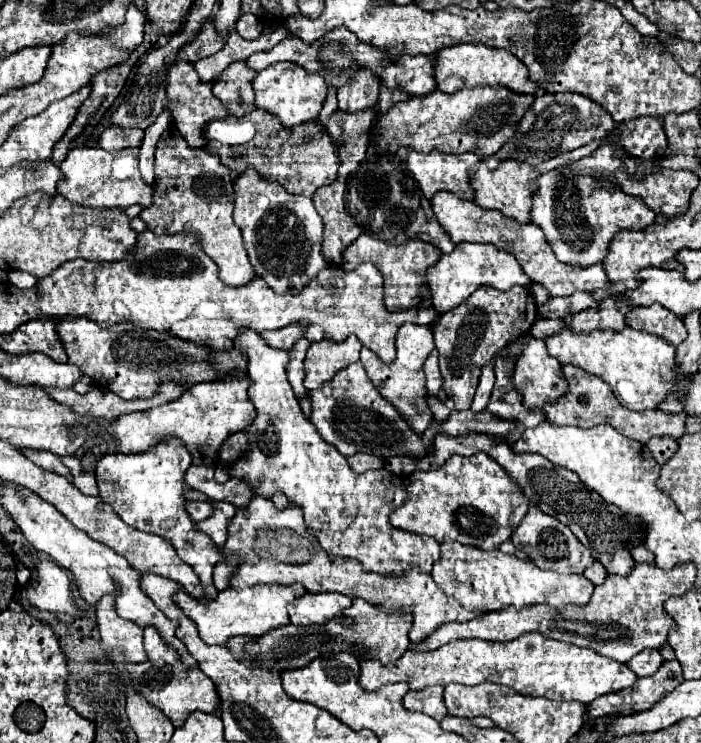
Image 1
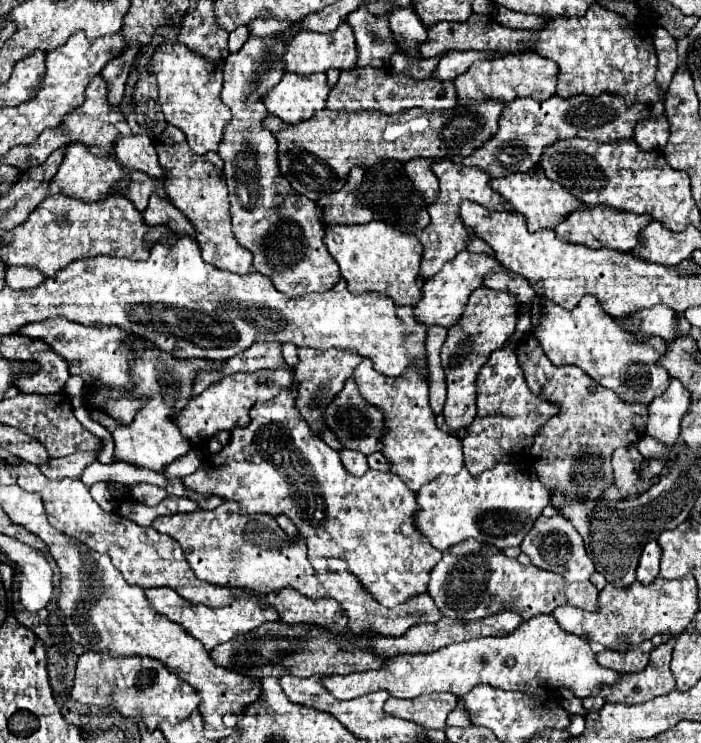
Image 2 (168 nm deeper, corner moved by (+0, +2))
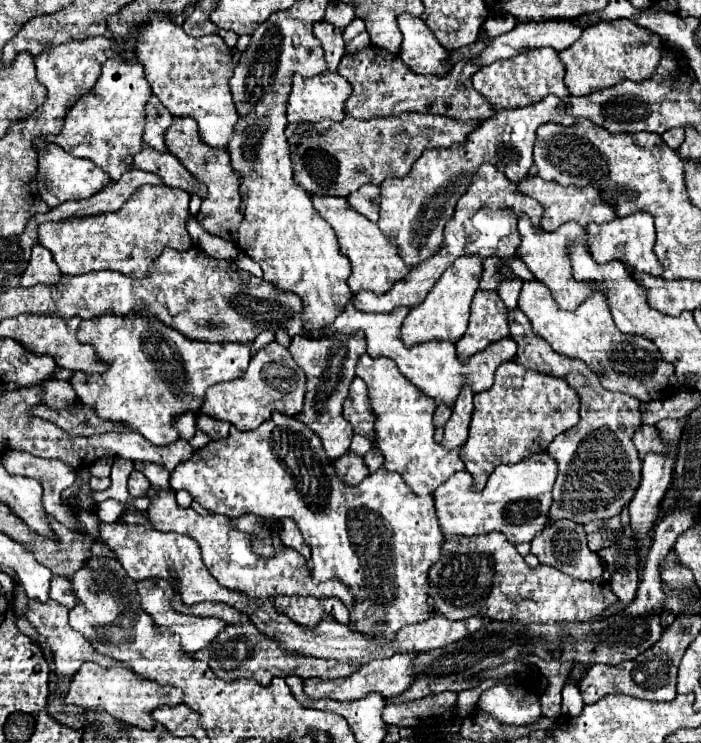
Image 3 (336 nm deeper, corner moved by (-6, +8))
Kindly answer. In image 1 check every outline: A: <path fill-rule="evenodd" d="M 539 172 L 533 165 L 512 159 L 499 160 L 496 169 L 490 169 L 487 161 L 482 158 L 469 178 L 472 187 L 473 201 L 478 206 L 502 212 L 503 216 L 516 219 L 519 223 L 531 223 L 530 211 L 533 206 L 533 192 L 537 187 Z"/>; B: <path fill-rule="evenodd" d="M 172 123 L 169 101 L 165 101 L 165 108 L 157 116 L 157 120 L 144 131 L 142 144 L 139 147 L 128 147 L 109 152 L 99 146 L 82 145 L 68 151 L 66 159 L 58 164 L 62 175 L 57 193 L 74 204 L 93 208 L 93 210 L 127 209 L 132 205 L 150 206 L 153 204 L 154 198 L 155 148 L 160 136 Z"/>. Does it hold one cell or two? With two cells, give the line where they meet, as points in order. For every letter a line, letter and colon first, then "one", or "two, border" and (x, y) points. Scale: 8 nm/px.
A: one
B: two, border (138, 147), (139, 173), (148, 183), (153, 185)

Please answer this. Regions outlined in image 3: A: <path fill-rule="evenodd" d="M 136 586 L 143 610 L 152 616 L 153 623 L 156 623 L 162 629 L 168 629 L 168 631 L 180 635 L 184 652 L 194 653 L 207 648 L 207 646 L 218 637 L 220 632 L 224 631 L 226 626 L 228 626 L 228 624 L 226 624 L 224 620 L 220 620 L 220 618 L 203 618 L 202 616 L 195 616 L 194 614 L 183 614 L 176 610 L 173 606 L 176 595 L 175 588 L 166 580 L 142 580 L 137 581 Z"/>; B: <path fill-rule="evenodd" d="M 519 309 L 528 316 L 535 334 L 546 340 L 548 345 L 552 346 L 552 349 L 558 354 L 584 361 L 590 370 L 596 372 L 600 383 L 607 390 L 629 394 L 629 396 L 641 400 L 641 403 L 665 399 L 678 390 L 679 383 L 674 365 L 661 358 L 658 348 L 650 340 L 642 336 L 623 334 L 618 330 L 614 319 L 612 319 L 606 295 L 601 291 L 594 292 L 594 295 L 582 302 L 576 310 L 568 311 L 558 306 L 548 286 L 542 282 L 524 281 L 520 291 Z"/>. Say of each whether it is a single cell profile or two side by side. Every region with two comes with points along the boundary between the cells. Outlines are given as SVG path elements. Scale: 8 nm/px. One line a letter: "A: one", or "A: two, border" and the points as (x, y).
A: one
B: one

